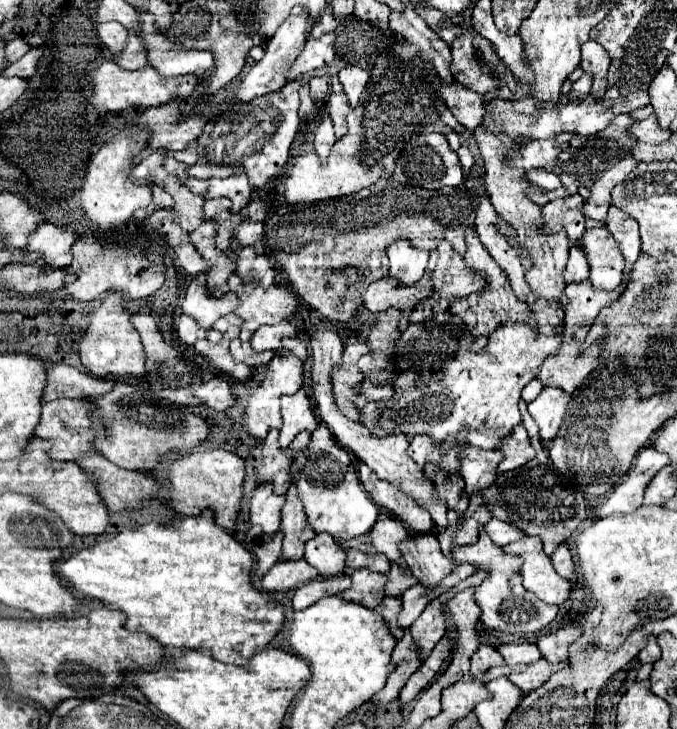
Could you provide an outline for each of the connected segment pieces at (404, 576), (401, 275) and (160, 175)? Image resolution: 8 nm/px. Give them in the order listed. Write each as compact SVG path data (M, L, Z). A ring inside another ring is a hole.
M393 565L389 571L389 581L385 585L385 595L401 595L405 589L413 587L417 583L417 579L413 579L413 575L409 575L407 571L401 571L401 567Z
M403 239L391 243L387 255L391 261L389 277L395 277L403 285L417 283L425 273L429 261L429 251L421 251Z
M151 151L135 169L133 169L133 179L139 181L139 179L145 179L145 181L151 181L151 183L163 183L165 181L165 171L163 171L163 163L165 163L165 157L169 155L169 151Z

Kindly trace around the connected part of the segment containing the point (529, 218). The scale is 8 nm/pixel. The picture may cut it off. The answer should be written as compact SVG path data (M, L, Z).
M475 129L475 141L479 145L481 157L485 161L485 191L491 199L491 205L495 207L495 211L499 213L501 219L505 219L515 231L517 231L517 245L521 245L523 249L529 251L531 261L533 261L533 269L527 271L527 283L533 289L535 295L545 297L545 299L559 299L561 301L559 314L564 319L565 293L563 293L563 269L567 263L567 253L569 253L569 237L565 235L565 231L559 231L557 235L545 235L545 231L541 231L537 227L537 223L541 223L541 205L535 205L529 199L529 191L539 193L541 189L535 187L533 183L527 181L527 171L517 171L515 167L509 167L505 163L505 151L509 151L509 147L513 147L513 143L517 143L517 139L505 139L505 135L489 135L487 131Z

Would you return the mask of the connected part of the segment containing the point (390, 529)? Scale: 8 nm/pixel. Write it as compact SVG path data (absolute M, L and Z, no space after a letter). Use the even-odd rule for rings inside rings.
M381 513L377 523L373 525L373 529L363 537L367 541L355 543L359 539L353 539L353 543L349 543L349 547L357 547L369 555L377 555L377 553L385 555L385 557L389 557L391 563L397 563L403 569L407 569L403 555L399 551L399 543L405 541L407 537L409 537L409 531L397 517L393 517L389 513Z

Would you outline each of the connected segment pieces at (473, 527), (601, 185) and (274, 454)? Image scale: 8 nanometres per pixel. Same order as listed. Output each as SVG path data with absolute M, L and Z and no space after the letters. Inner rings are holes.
M471 501L465 515L455 515L455 511L449 509L447 517L449 517L449 527L443 533L439 533L439 543L441 543L443 555L451 557L453 545L467 545L477 541L479 523L481 525L487 523L491 519L491 513L485 507L481 507L479 501L475 503Z
M627 157L623 161L619 161L615 167L611 167L609 171L605 171L605 175L601 179L597 179L591 185L591 199L585 201L585 217L603 221L607 217L611 203L611 191L617 183L621 183L633 169L637 167L637 161L633 157Z
M271 429L267 439L263 441L263 459L261 459L263 463L259 467L259 479L261 479L261 483L273 481L273 491L277 495L285 495L291 485L289 467L291 467L293 459L297 457L297 453L309 445L311 433L297 435L295 441L287 449L281 449L277 445L277 437L279 437L279 431Z

